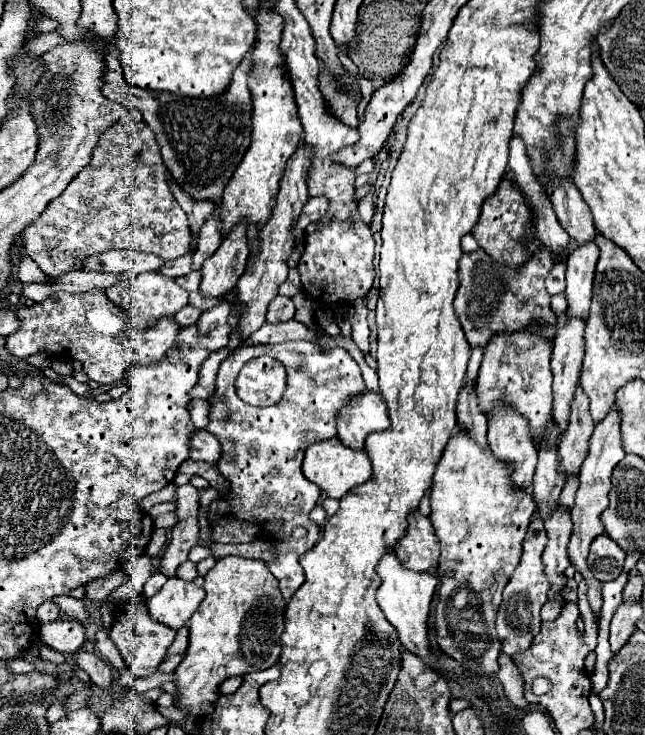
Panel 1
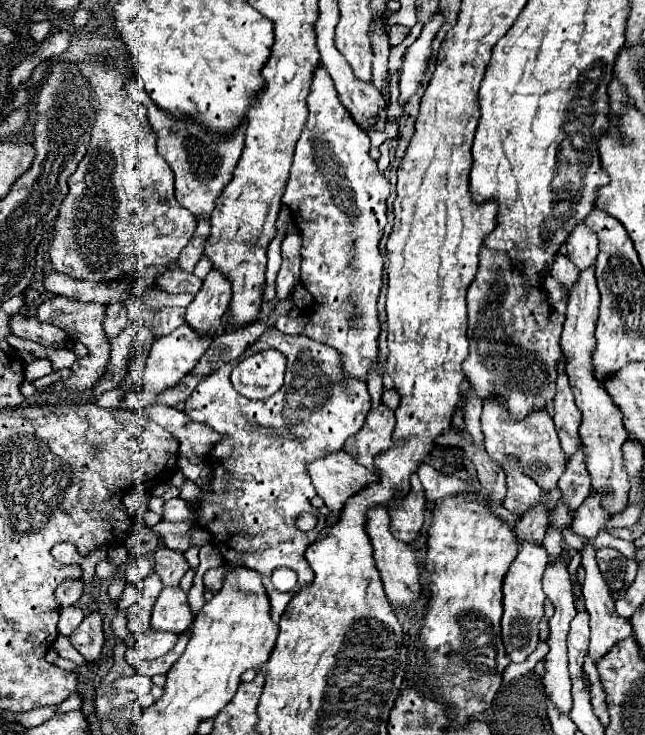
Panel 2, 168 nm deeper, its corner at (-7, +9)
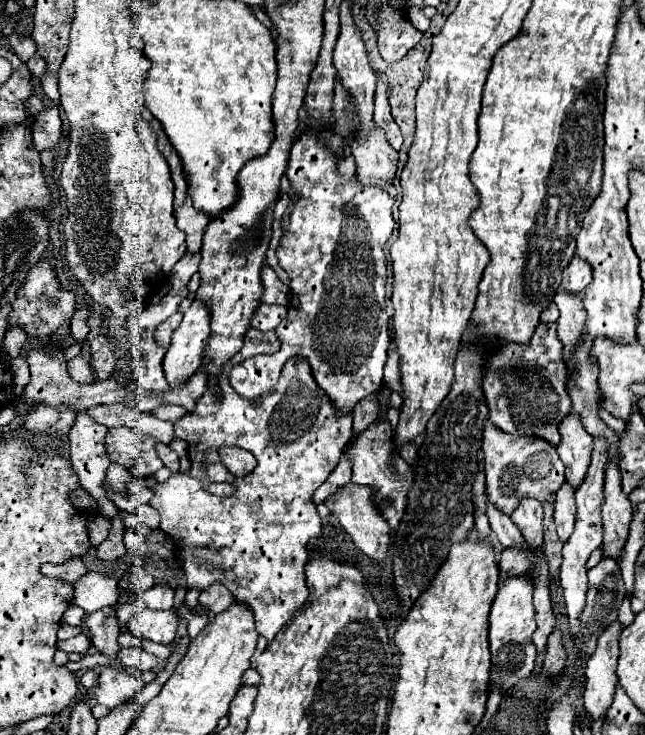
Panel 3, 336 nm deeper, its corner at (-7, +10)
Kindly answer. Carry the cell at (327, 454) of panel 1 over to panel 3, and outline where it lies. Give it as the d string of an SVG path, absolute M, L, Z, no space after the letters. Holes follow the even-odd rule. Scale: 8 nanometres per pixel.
M354 482L338 488L332 496L332 502L328 502L332 514L340 520L342 528L352 536L356 548L360 548L364 554L368 554L374 560L384 560L386 552L390 548L390 526L386 524L386 520L380 516L378 508L372 502L372 488L368 486L358 486Z

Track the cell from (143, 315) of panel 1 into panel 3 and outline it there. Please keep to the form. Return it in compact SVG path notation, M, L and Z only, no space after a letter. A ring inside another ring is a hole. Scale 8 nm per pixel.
M80 412L76 416L76 422L74 422L70 434L68 434L68 440L70 440L68 444L70 444L70 462L72 462L74 472L80 478L82 488L86 488L86 492L98 502L98 512L110 520L118 514L118 508L106 498L106 492L102 488L102 480L106 478L106 470L110 466L110 460L108 460L106 448L104 448L104 436L106 436L106 428L102 424L94 422L86 412Z

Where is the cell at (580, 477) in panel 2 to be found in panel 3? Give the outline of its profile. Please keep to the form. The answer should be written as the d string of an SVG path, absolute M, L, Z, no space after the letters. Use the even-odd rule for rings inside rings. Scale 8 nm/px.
M564 484L554 502L554 522L558 530L560 542L566 542L574 532L574 520L576 520L576 502L574 502L574 488L570 484Z

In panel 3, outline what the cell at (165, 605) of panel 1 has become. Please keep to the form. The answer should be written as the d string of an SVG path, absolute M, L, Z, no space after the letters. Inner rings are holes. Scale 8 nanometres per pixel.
M142 610L130 624L130 630L140 640L150 640L168 646L176 636L176 614L174 610Z

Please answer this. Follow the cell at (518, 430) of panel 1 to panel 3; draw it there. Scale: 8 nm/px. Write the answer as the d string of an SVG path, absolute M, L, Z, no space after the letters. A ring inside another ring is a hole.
M524 498L512 514L514 524L532 548L542 548L542 504L532 498Z

